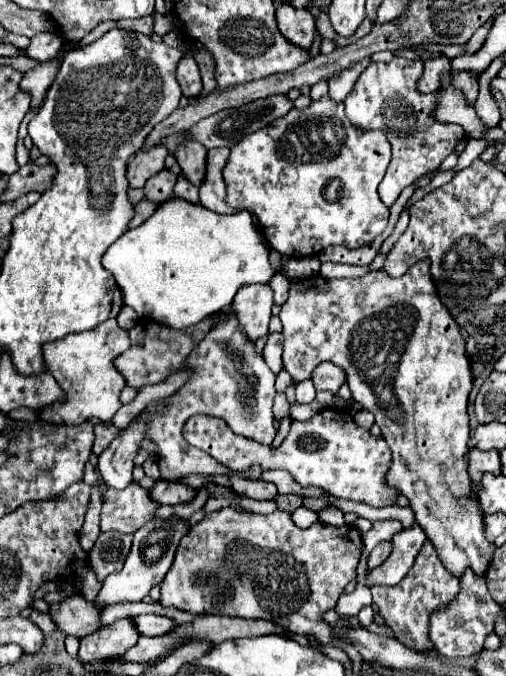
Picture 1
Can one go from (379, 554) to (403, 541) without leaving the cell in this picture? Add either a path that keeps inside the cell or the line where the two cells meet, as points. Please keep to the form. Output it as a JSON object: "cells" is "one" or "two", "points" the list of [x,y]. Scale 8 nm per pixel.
{"cells":"two","points":[[368,571],[372,571],[375,567],[381,566],[388,559],[390,552],[393,550],[391,540]]}

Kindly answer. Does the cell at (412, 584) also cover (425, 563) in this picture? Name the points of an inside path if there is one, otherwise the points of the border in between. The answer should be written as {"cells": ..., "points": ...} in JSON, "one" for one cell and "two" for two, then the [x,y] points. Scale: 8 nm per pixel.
{"cells":"one","points":[[423,574]]}

